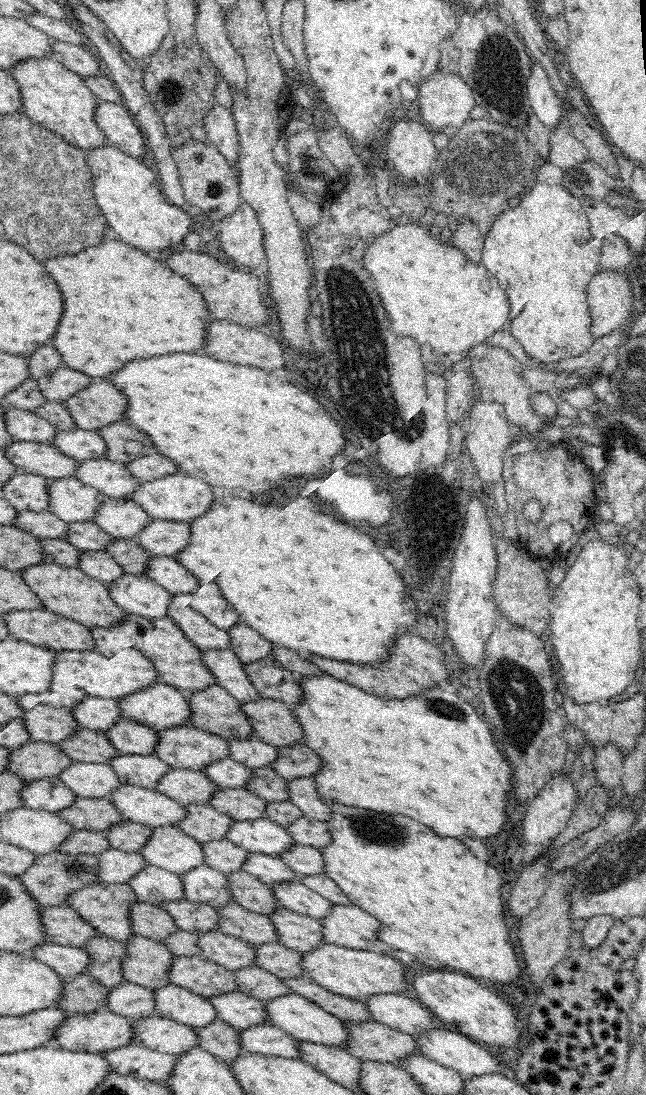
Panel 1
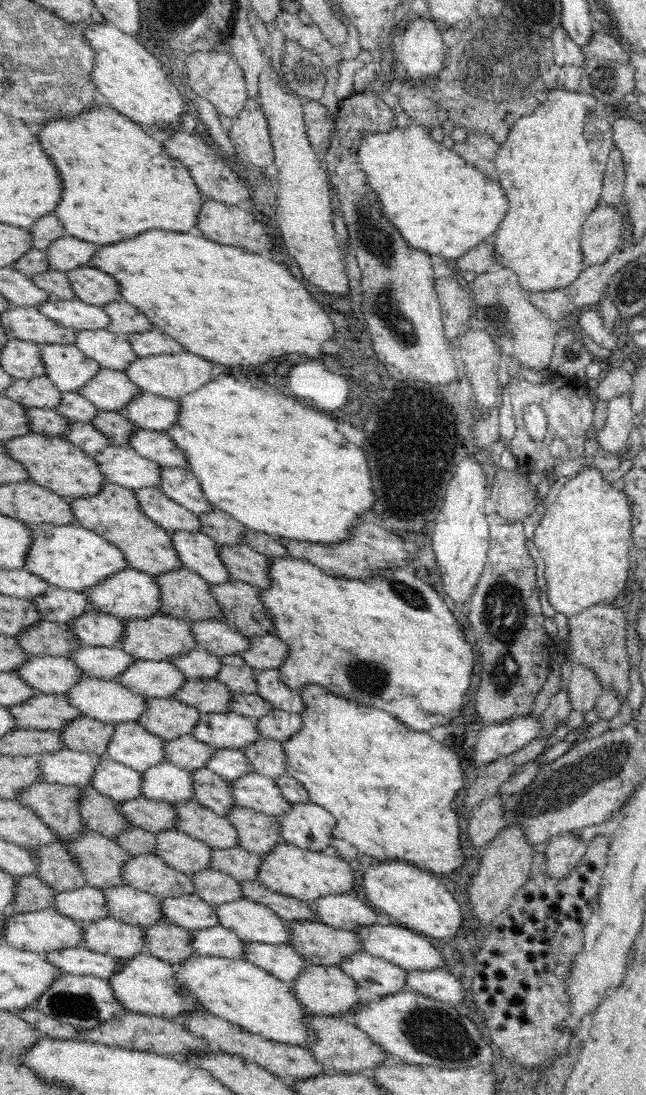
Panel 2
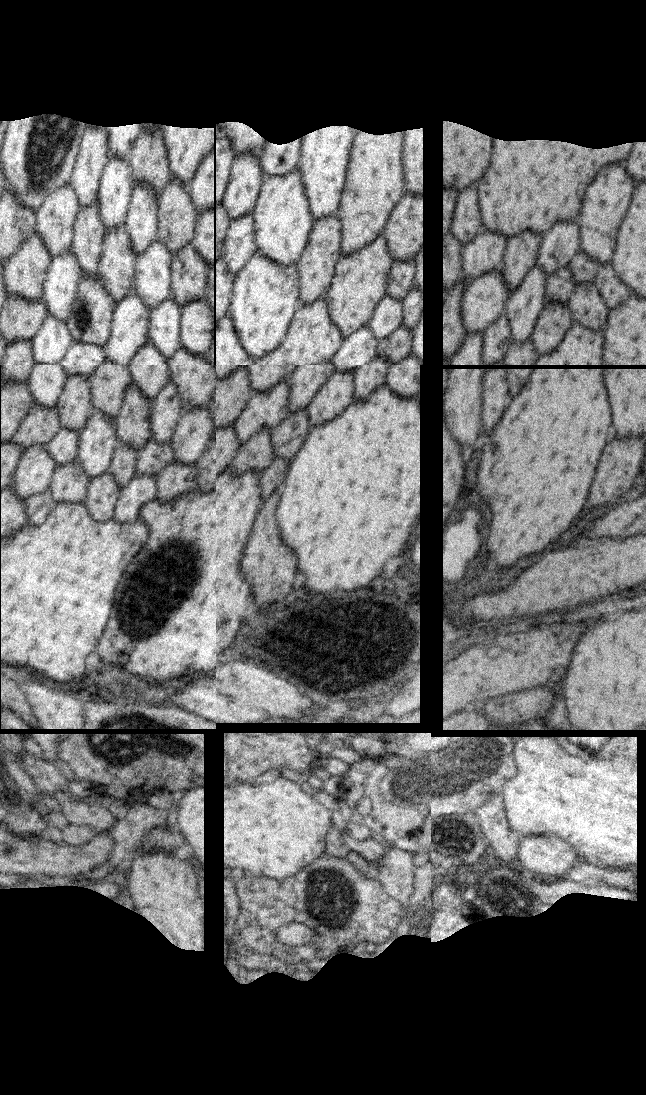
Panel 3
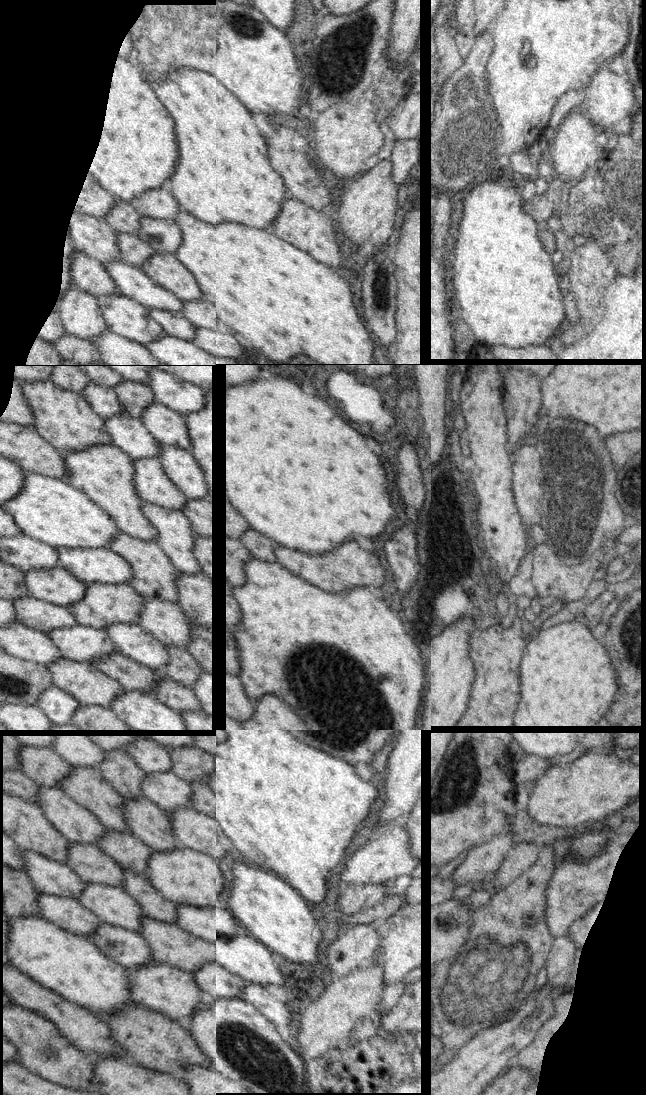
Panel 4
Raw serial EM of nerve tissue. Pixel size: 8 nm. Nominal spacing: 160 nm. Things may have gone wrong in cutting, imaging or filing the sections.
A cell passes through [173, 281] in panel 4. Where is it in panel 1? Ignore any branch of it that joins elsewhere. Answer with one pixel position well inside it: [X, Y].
[100, 404]

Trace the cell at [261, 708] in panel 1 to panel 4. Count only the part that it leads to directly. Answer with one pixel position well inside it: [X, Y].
[197, 597]

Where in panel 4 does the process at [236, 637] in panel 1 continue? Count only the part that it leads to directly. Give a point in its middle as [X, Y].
[205, 520]

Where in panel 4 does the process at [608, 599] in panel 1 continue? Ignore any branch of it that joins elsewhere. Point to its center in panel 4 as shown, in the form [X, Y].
[566, 679]

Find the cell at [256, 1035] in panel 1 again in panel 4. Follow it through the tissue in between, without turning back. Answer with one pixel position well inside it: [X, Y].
[67, 913]

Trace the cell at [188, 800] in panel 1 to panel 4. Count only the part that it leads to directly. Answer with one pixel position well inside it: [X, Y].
[82, 643]

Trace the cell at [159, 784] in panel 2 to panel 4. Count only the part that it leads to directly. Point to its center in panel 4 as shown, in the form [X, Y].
[73, 746]

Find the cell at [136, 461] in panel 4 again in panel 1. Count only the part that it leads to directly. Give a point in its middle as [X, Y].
[204, 635]

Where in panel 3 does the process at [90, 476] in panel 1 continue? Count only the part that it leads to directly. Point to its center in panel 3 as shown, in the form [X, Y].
[496, 338]

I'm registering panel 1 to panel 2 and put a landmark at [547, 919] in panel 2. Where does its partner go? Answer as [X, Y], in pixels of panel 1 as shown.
[575, 1012]

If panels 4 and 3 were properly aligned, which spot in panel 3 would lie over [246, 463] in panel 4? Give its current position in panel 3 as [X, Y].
[358, 416]

